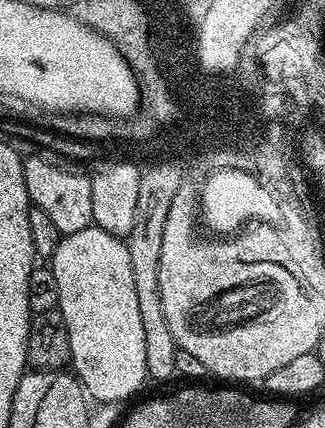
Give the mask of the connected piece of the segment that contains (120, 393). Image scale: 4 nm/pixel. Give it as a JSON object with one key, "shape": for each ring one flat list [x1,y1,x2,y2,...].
{"shape":[[91,225,80,229,80,233,63,235,48,266,56,277,56,309,64,317,64,325,68,329,73,374,91,400,98,399,96,401,99,404,125,404,125,399,132,398,141,389,142,382,147,382,148,379,144,328,136,297,136,281,132,281,132,257,128,257,125,242,119,236]]}

